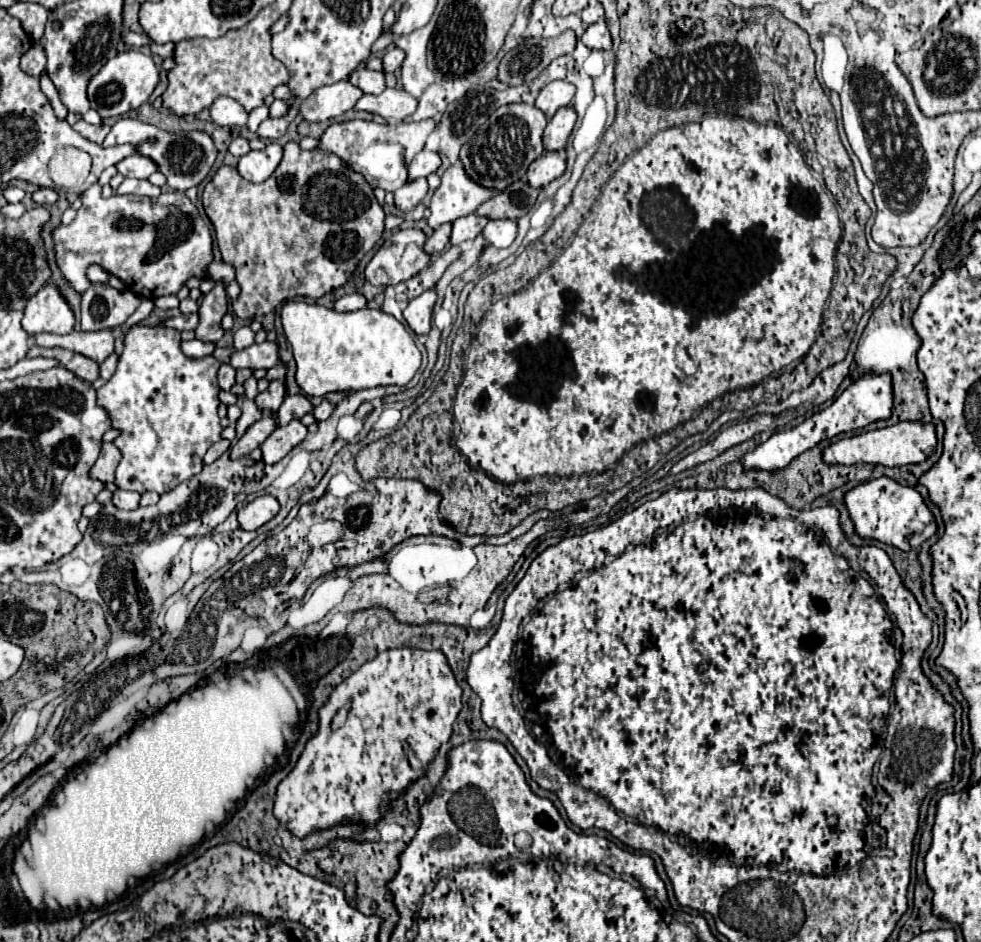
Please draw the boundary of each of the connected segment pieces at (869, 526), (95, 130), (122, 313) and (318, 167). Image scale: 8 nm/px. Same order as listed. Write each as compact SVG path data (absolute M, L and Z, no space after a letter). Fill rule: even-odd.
M879 477L875 481L857 485L845 495L845 503L855 523L855 531L863 539L877 539L901 551L911 551L937 533L937 523L933 519L933 513L925 505L921 493L913 487L899 485L889 477Z
M77 121L75 125L73 125L73 129L77 131L77 133L81 133L85 139L89 139L89 141L93 141L93 143L101 143L105 137L107 137L107 133L109 133L109 125L105 125L105 123L101 123L101 125L91 125L91 123L87 123L87 121Z
M93 283L81 297L81 331L101 331L101 329L117 329L123 321L137 309L141 297L127 291L119 293L117 289L101 283Z
M289 141L285 147L285 153L283 153L283 159L279 163L279 167L275 169L275 173L263 181L263 183L249 183L245 181L235 167L227 167L223 165L215 175L213 179L205 185L205 191L203 191L203 205L205 205L205 211L209 215L209 219L213 221L215 225L215 231L217 231L217 245L219 245L219 251L223 255L223 261L225 263L233 263L235 271L237 271L237 283L241 287L241 295L237 301L233 301L233 309L235 309L235 315L241 317L241 319L253 319L253 317L261 317L269 311L273 311L277 305L289 301L291 297L313 297L313 299L319 299L323 297L325 293L341 287L347 283L347 279L351 277L351 273L355 271L357 263L363 259L363 255L381 239L383 235L383 221L385 221L385 215L383 215L383 209L379 205L379 201L375 199L373 195L373 189L367 185L365 177L361 173L355 173L345 161L341 161L339 157L335 157L333 153L327 153L323 149L313 149L313 151L307 151L307 149L301 149L297 141Z

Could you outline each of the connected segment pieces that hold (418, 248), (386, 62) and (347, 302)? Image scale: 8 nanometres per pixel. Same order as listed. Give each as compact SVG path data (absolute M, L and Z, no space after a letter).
M421 229L393 231L377 249L365 267L365 279L371 285L387 287L411 279L429 265L429 255L423 251L425 233Z
M391 47L391 49L381 57L383 73L393 73L393 71L397 71L397 69L401 67L401 63L403 63L403 57L405 57L403 49L399 49L399 47Z
M351 293L351 295L343 295L335 301L335 311L357 311L363 309L367 305L367 299L361 293Z

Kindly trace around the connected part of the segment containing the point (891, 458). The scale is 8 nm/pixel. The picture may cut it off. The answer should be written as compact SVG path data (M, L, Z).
M903 421L891 427L867 431L855 437L845 437L823 451L823 459L827 463L841 463L841 465L855 465L855 463L871 463L871 465L885 465L885 467L901 467L901 465L915 465L923 463L929 455L935 453L937 447L937 431L933 423L915 423Z

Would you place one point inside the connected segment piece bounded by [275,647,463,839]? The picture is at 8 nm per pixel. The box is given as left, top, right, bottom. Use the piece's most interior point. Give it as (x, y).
(403, 705)

